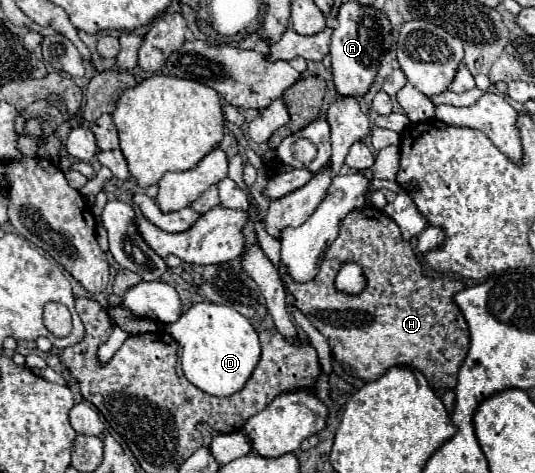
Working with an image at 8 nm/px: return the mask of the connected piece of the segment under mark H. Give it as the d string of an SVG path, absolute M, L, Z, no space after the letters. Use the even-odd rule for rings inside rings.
M367 207L351 211L313 281L295 283L283 265L279 273L295 295L295 305L327 337L333 355L347 371L355 369L353 373L359 373L361 379L373 381L387 369L403 365L421 371L435 391L455 389L457 371L469 351L469 329L453 297L465 285L457 279L425 277L409 241L401 237L397 223L383 211ZM345 261L355 261L365 271L367 287L361 295L337 293L333 285Z

